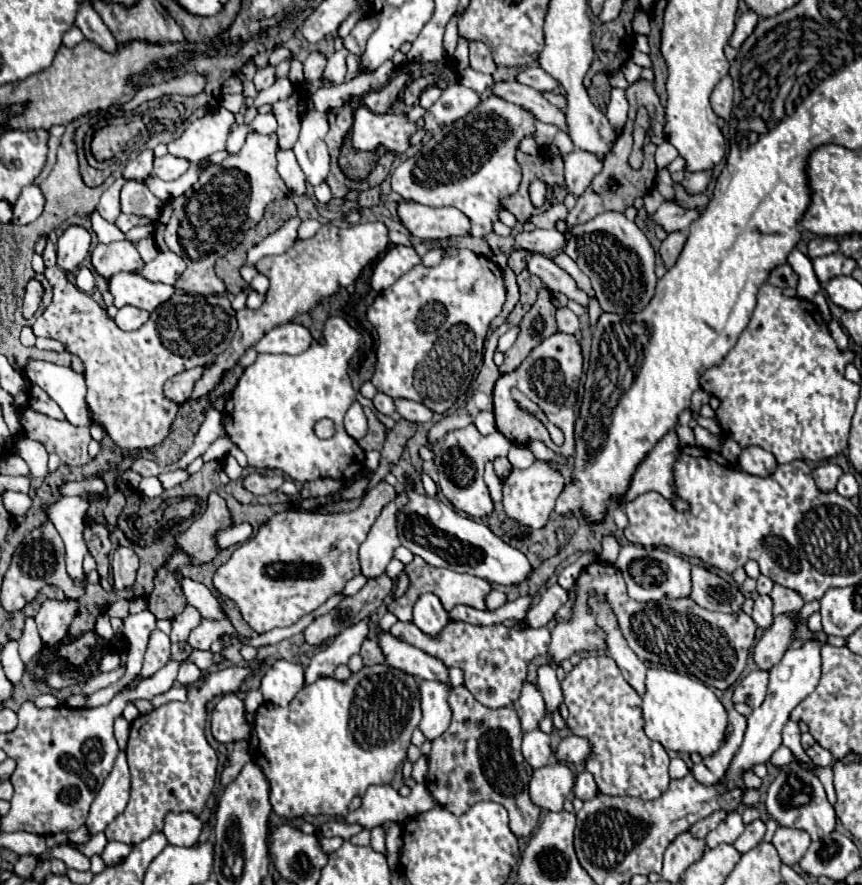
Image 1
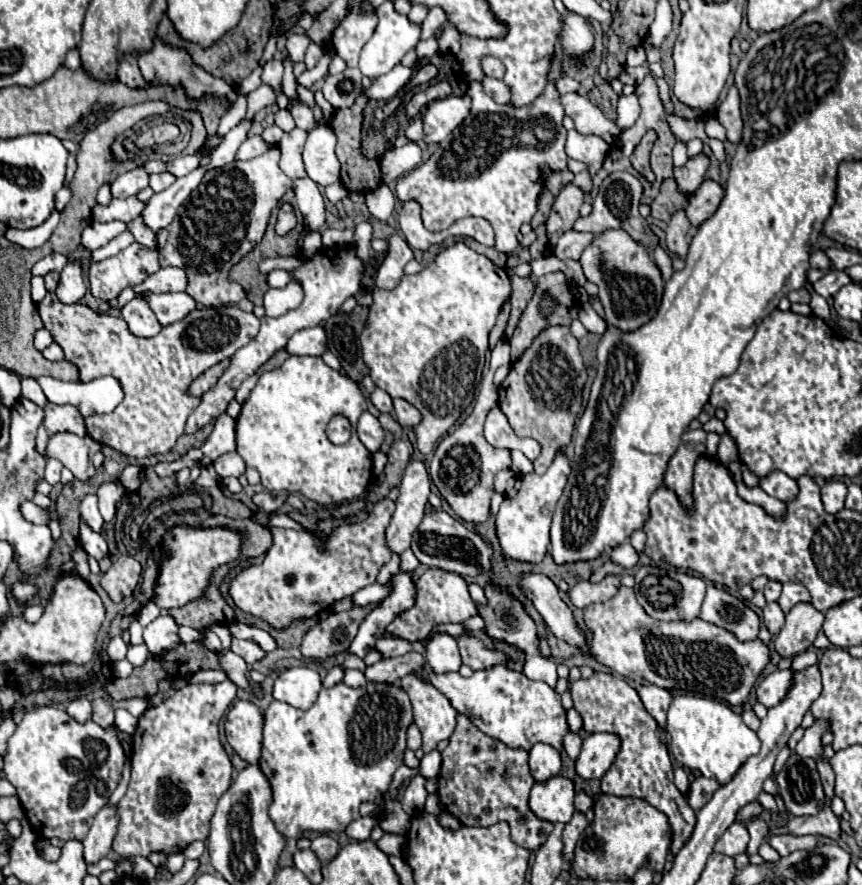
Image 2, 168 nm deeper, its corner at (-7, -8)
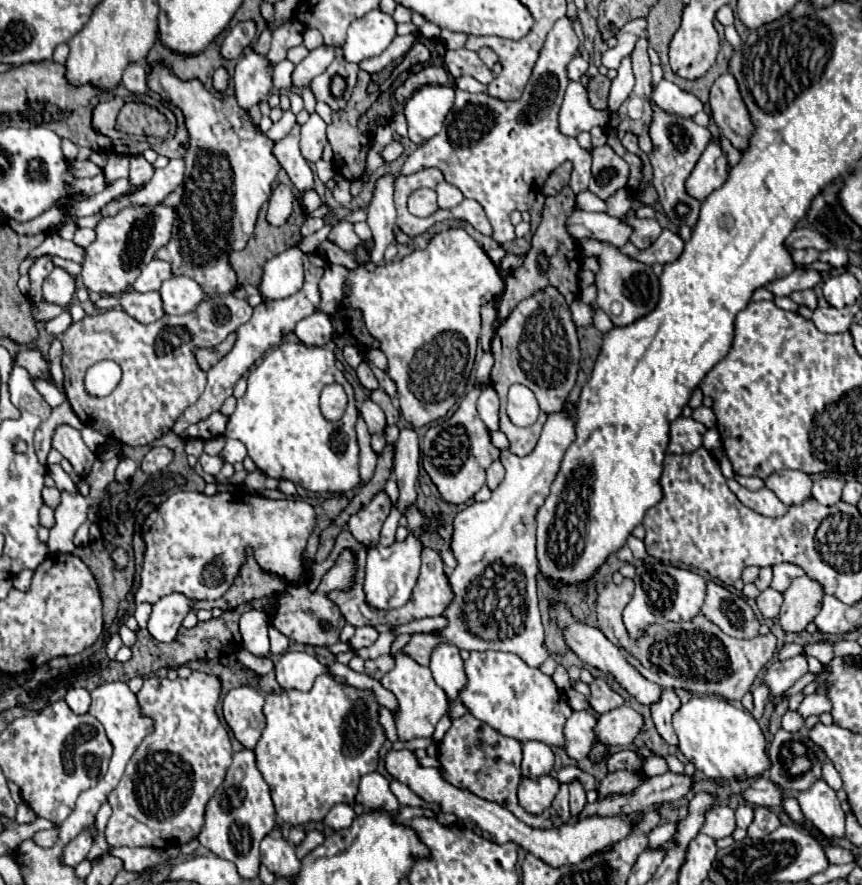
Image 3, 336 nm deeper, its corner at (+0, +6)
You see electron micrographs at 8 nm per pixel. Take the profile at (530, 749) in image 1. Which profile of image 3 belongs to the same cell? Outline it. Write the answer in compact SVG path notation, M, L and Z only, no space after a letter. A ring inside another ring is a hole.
M541 741L522 744L521 773L527 779L539 779L553 771L553 751Z

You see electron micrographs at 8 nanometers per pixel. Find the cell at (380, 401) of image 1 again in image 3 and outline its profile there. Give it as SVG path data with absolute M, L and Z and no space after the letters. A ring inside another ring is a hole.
M361 363L361 365L357 367L357 377L359 377L361 385L363 385L363 387L367 387L369 391L373 391L373 389L377 389L377 387L379 387L379 383L377 383L377 379L375 379L373 371L367 367L367 363Z

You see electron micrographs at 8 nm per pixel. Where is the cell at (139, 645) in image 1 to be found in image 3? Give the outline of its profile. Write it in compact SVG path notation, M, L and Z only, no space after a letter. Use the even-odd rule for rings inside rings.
M171 593L171 595L159 599L153 605L153 613L151 613L151 619L147 625L149 633L157 641L173 641L181 627L181 621L191 611L193 603L195 601L183 593Z

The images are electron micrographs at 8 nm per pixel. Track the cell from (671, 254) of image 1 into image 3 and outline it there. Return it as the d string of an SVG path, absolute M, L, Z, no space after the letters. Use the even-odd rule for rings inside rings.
M651 101L653 107L653 119L649 125L649 135L651 135L651 143L653 143L653 151L649 153L649 161L653 167L653 185L659 193L659 201L663 205L665 215L675 223L675 225L689 225L693 227L699 219L699 209L701 209L701 201L695 201L691 195L687 195L685 191L685 181L691 175L697 159L701 157L701 153L705 151L705 147L711 141L711 133L707 127L697 125L693 119L689 117L679 117L679 115L671 115L665 113L661 107L657 107ZM671 125L679 125L683 129L683 133L689 137L689 145L679 151L673 141L671 141Z

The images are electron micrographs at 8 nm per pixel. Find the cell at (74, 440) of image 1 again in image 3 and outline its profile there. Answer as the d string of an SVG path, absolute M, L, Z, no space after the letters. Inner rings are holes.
M61 425L53 435L53 449L57 449L75 469L79 477L85 477L91 471L93 461L97 459L93 451L83 443L81 433L69 425Z

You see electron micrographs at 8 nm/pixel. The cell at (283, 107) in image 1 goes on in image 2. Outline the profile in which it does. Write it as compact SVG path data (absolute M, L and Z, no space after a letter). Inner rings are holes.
M292 129L290 133L286 133L280 141L280 169L290 177L290 179L298 179L298 177L306 177L304 171L304 163L302 163L302 147L306 141L306 131L302 129Z

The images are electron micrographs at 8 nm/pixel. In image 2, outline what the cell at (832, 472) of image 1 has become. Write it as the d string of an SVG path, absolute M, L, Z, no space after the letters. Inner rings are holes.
M826 481L822 485L822 503L828 513L838 513L844 509L844 499L846 499L846 485L842 481Z

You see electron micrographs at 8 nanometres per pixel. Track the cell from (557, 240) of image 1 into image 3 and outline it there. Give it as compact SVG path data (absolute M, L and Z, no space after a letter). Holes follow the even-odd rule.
M579 209L569 217L567 229L575 239L597 239L615 247L623 247L633 233L631 225L621 219L607 213L587 213Z

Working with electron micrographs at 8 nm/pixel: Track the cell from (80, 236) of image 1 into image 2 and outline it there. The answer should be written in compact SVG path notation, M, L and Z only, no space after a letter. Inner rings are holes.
M68 261L66 267L60 273L60 283L56 287L56 295L62 303L78 303L84 293L86 293L86 283L84 283L84 271L82 271L82 263L76 261Z

